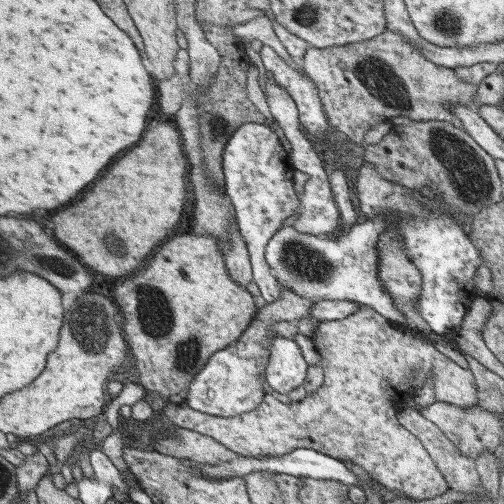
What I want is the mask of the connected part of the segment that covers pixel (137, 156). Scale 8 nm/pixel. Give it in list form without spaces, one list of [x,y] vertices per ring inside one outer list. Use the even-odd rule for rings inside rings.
[[[169,122],[149,126],[145,140],[129,152],[131,156],[127,154],[113,164],[109,176],[101,178],[89,192],[85,192],[81,202],[53,216],[57,238],[67,248],[73,248],[85,264],[107,276],[127,276],[141,268],[147,256],[171,236],[171,230],[177,228],[185,210],[185,176],[191,168],[187,168],[181,136]]]

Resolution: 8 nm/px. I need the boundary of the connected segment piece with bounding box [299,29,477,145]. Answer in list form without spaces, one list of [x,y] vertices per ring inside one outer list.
[[[385,29],[380,35],[374,36],[372,39],[351,43],[343,46],[329,47],[329,48],[317,48],[310,46],[307,54],[299,61],[306,73],[312,80],[317,84],[320,89],[321,100],[324,102],[325,112],[328,114],[328,118],[333,128],[339,135],[346,135],[351,142],[364,145],[363,144],[363,134],[367,132],[372,126],[377,126],[380,122],[389,121],[393,117],[405,117],[411,121],[441,121],[446,123],[451,123],[457,128],[462,128],[460,122],[456,120],[452,112],[453,104],[461,104],[461,106],[473,108],[473,104],[476,103],[476,92],[477,86],[461,80],[454,69],[443,68],[441,65],[433,64],[429,61],[422,53],[419,48],[413,45],[411,42],[407,42],[401,34],[397,32],[391,32]]]

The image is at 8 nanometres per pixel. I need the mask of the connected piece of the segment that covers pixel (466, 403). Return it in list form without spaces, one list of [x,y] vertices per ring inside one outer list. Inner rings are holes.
[[[359,305],[351,316],[343,320],[321,321],[315,328],[313,339],[322,357],[321,366],[325,369],[326,380],[323,386],[309,393],[305,400],[291,402],[289,405],[266,394],[257,410],[231,417],[208,415],[187,404],[178,405],[174,402],[169,402],[163,412],[172,420],[173,425],[213,437],[242,456],[281,456],[298,448],[314,448],[319,452],[323,450],[322,453],[327,456],[353,462],[355,466],[365,469],[378,484],[396,494],[413,500],[435,498],[448,491],[448,483],[424,445],[400,423],[401,396],[409,396],[413,388],[425,388],[425,384],[433,380],[432,390],[437,402],[466,409],[476,406],[479,401],[476,377],[469,367],[461,368],[457,360],[449,360],[449,356],[445,356],[445,352],[437,348],[437,340],[433,336],[440,334],[433,331],[423,334],[405,323],[388,321],[371,307]]]

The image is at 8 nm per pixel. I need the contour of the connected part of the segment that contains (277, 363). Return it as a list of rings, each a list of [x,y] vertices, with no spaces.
[[[276,335],[270,349],[272,352],[272,360],[269,363],[265,378],[273,391],[286,395],[289,394],[289,392],[293,392],[295,388],[306,384],[308,370],[311,365],[306,362],[296,339]]]

